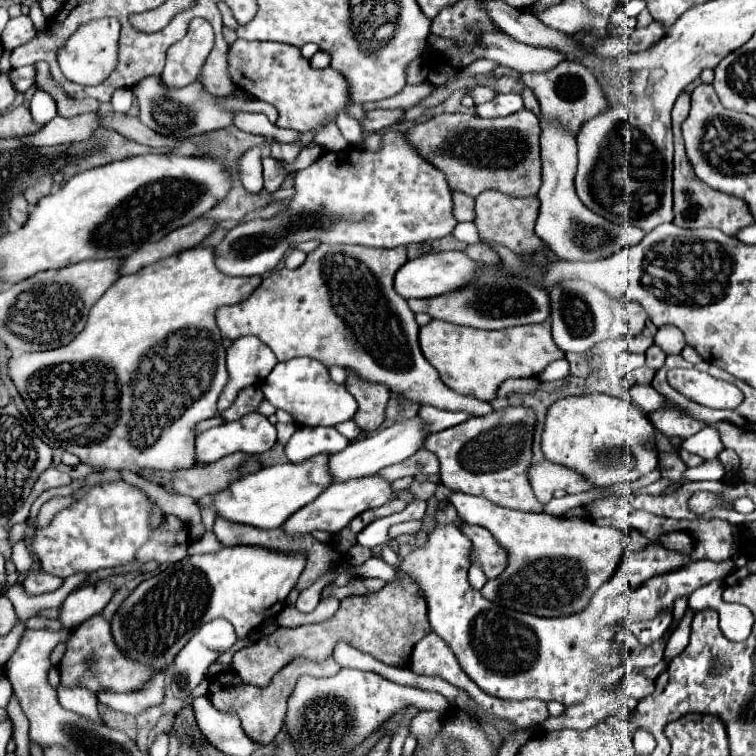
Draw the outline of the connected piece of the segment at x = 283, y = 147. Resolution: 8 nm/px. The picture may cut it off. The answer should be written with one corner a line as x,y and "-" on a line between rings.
313,132
303,134
303,138
301,138
299,142
293,142
293,144
273,142
273,144
271,144
271,156
277,158
277,160
281,160
281,162
285,162
285,164
293,164
295,158
297,158
297,154
301,152
301,148
303,148
305,144
309,144
309,142
313,142

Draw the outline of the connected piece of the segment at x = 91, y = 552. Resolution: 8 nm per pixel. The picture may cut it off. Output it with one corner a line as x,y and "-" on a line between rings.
125,480
97,484
73,500
71,506
57,512
49,526
35,530
31,536
31,554
39,560
43,572
59,578
129,564
153,532
149,522
153,506
155,502
141,488

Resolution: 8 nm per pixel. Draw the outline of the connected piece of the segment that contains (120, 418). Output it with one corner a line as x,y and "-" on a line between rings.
191,248
185,250
181,254
169,256
153,266
141,268
137,274
131,276
121,276
95,304
93,310
89,310
89,318
85,328
81,330
81,334
77,334
77,338
73,338
73,342
69,342
67,346
61,346
57,350
49,350
49,352
31,352
31,354
13,354
7,362
9,368
9,378
13,380
17,392
23,396
23,402
29,410
29,414
33,416
35,424
43,430
51,434
51,442
55,442
57,446
61,446
63,450
75,454
81,458
81,462
91,464
95,468
107,470
121,470
121,468
129,468
131,472
137,472
139,468
155,468
155,470
179,470
179,468
189,468
195,464
193,458
193,442
195,442
195,426
201,420
209,420
213,416
217,416
217,400
223,392
223,388
227,386
227,368
225,368
225,346
221,340
221,334
217,330
215,324
215,312
221,306
229,306
229,304
237,304
243,302
257,286
261,284
259,276
251,276
251,278
233,278
233,276
225,276
215,268
215,254
213,248

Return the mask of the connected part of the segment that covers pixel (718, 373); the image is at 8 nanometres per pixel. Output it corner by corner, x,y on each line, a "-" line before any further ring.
699,362
699,364
695,364
695,368
699,368
699,370
703,370
703,372
711,374
711,376
715,376
715,378
721,378
721,380
727,380
727,382
733,382
733,384
745,384
745,382
741,382
741,380
733,378
731,374
727,374
725,370
721,370
721,368
717,368
717,366
709,364
709,362

